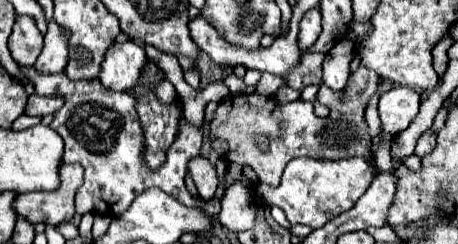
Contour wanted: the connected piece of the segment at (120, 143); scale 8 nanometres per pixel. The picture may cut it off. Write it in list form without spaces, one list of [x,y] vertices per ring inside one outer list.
[[[32,68],[22,70],[36,88],[38,96],[58,94],[64,98],[64,106],[54,112],[54,120],[50,124],[52,130],[60,134],[64,140],[64,154],[62,164],[78,162],[84,168],[84,184],[76,192],[76,212],[110,212],[104,216],[118,216],[124,210],[130,208],[134,198],[142,194],[146,188],[158,186],[166,194],[174,196],[178,202],[186,206],[196,206],[204,210],[210,216],[216,216],[221,209],[221,198],[213,196],[209,200],[194,198],[186,188],[186,164],[192,156],[200,154],[202,146],[202,130],[188,126],[184,120],[180,122],[180,134],[170,146],[166,154],[166,162],[160,170],[148,172],[146,166],[140,166],[142,162],[142,128],[138,126],[138,114],[134,110],[134,96],[128,92],[112,92],[106,90],[100,80],[94,82],[70,82],[64,74],[50,74],[42,76]]]

